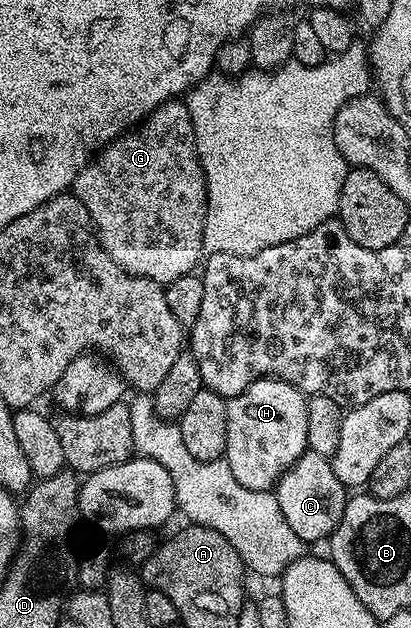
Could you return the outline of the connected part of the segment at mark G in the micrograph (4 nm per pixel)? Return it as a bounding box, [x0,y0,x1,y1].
[72,98,206,285]

